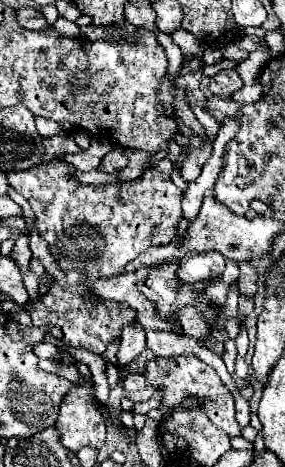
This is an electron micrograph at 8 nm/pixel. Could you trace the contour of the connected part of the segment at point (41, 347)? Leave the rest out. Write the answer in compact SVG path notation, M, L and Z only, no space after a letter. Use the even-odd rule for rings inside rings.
M42 341L42 343L38 343L36 347L34 347L34 355L38 357L38 359L49 359L52 360L54 357L59 358L59 351L52 345L52 343L46 343L46 341Z

